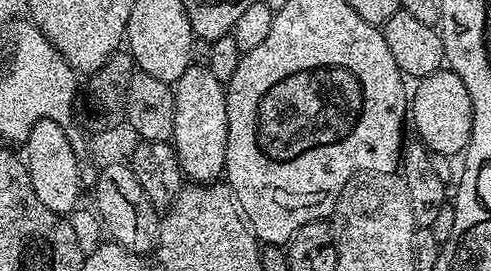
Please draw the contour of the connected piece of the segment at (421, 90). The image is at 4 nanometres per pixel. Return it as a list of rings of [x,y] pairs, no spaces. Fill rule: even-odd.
[[[441,70],[425,76],[415,85],[410,96],[410,124],[416,127],[429,153],[456,158],[467,149],[472,137],[472,103],[462,78],[451,70]]]

